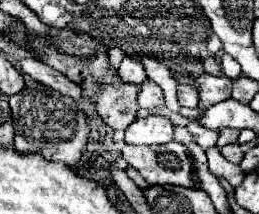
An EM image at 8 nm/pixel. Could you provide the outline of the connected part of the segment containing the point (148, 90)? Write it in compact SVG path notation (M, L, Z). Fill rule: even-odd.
M146 80L142 84L142 92L138 96L138 104L140 108L146 108L146 110L154 110L154 108L160 108L164 106L164 94L162 94L162 88L152 82L152 80Z

